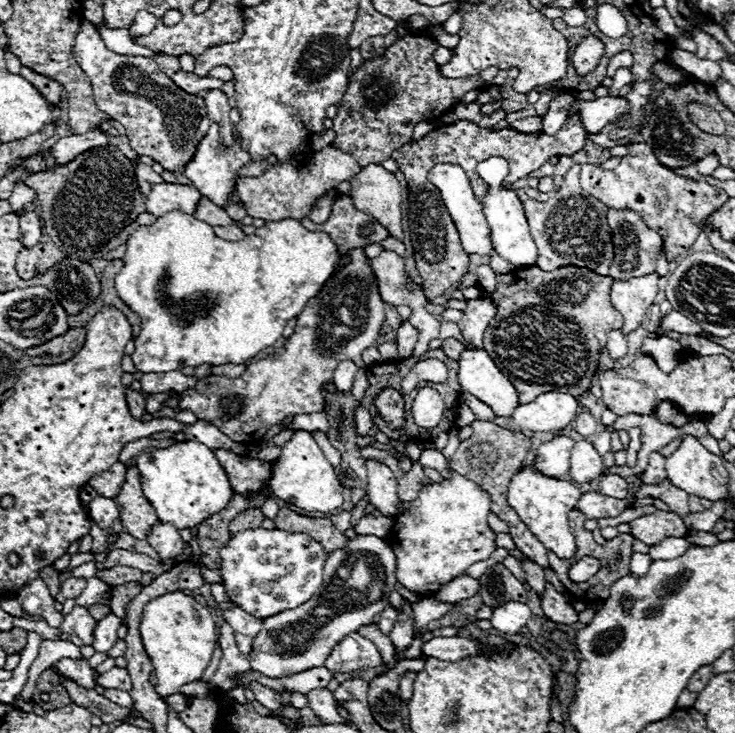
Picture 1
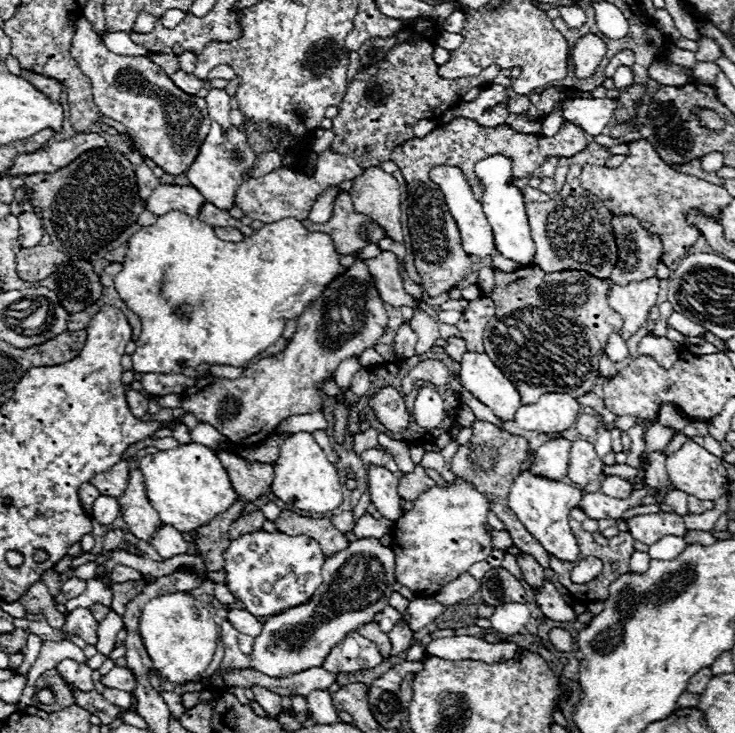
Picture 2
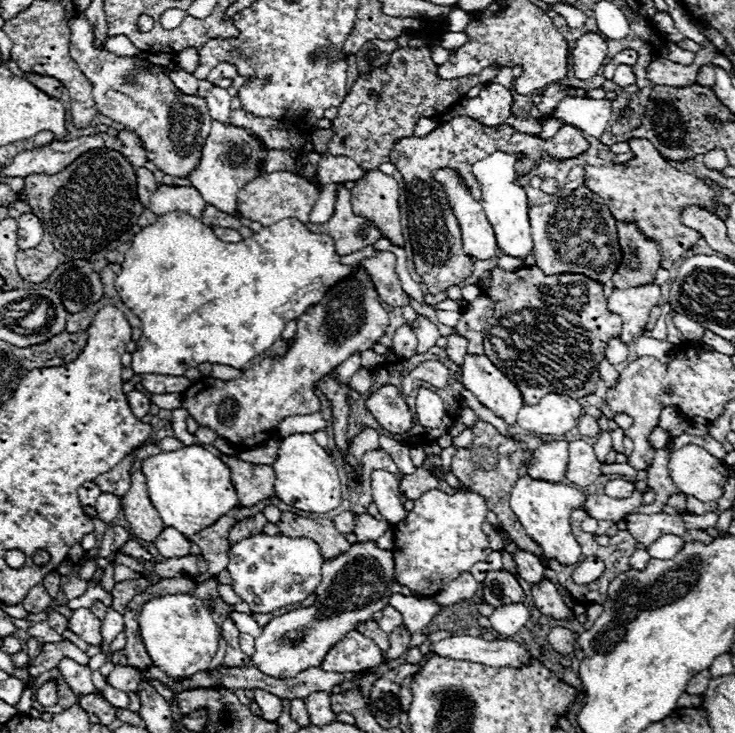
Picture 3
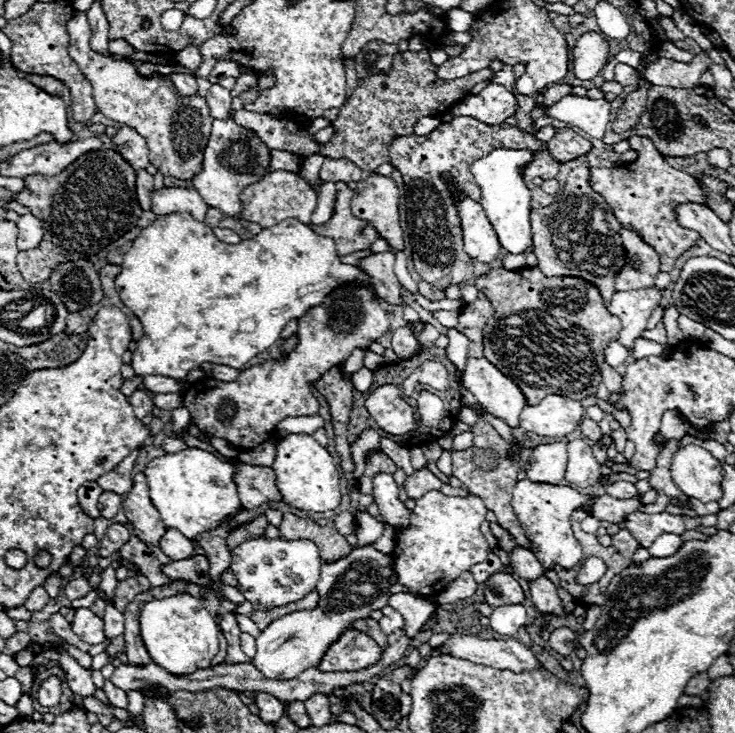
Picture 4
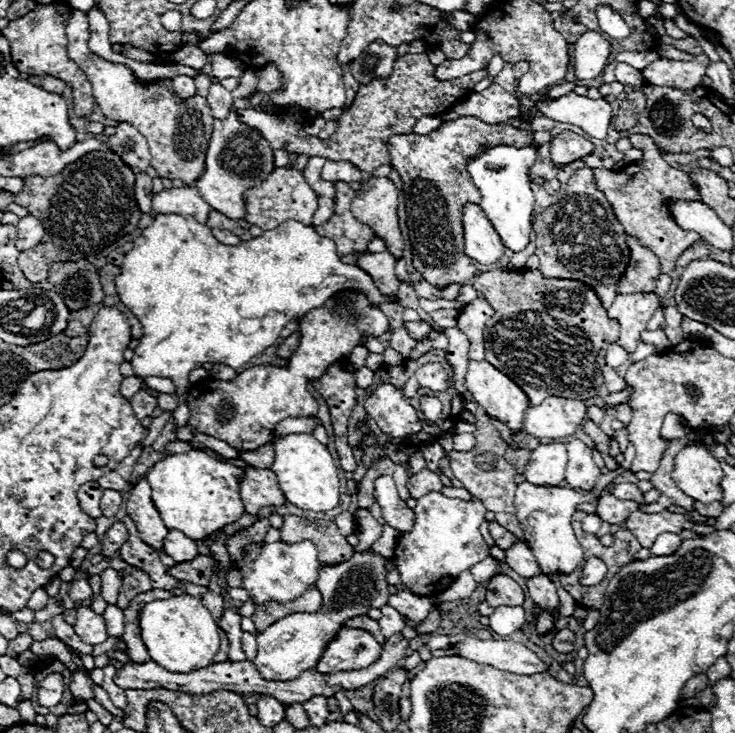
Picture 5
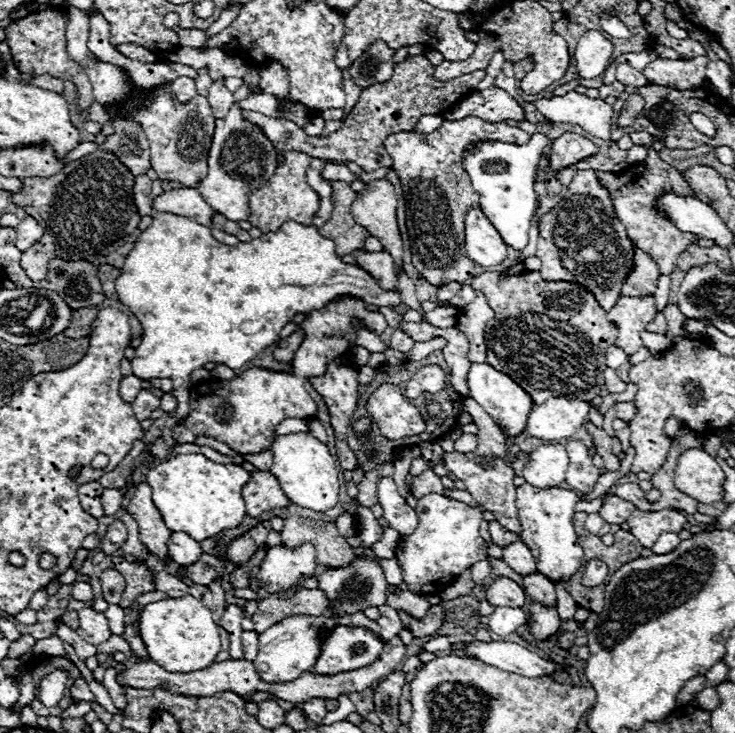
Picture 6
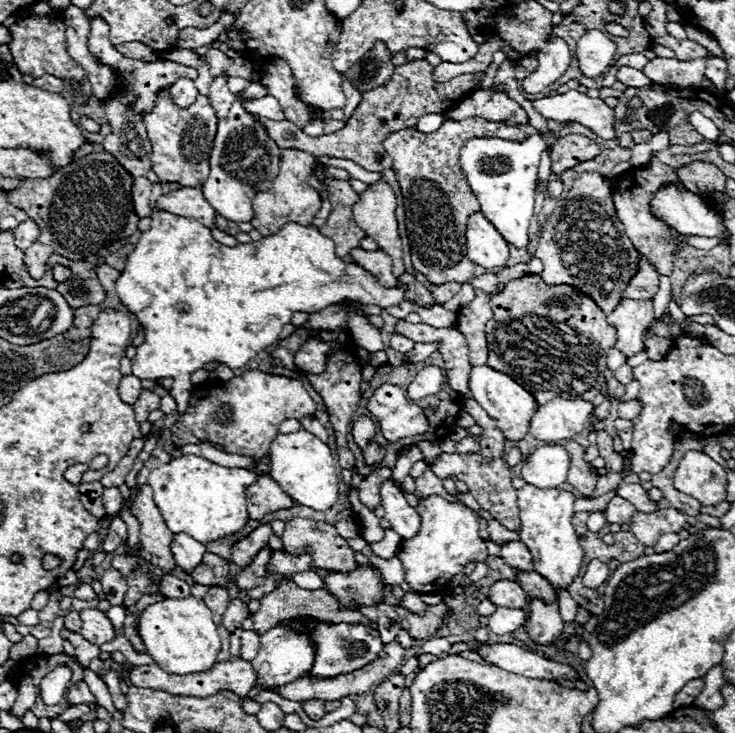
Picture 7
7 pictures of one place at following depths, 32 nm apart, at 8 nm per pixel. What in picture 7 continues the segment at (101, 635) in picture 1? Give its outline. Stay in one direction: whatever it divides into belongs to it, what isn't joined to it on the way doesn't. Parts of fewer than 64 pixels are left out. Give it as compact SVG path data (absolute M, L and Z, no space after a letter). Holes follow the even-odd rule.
M110 606L110 608L106 610L106 616L110 618L110 622L114 624L116 632L120 634L120 630L122 630L122 624L124 624L124 608L122 608L122 606Z

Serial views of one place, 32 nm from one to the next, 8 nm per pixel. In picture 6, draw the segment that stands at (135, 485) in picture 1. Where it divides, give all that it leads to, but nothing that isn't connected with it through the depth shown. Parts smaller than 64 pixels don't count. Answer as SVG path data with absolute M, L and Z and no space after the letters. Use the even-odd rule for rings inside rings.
M138 484L128 502L128 512L136 518L140 528L140 542L146 546L150 554L154 554L160 562L170 558L168 540L170 530L166 528L158 508L152 502L152 488L148 484Z

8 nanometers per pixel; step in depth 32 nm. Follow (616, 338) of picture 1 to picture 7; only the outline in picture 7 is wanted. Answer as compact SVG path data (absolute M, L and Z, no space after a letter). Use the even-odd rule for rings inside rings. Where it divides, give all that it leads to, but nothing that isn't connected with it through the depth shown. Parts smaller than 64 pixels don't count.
M610 348L606 360L608 360L608 368L614 372L614 370L618 370L626 362L626 356L622 356L622 352L618 352L616 348Z

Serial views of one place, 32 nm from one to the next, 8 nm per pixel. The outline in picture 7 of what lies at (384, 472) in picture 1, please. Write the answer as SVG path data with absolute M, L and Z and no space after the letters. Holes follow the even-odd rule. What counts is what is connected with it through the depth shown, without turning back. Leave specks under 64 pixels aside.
M386 480L380 486L380 496L382 496L382 506L386 510L384 518L390 522L392 530L406 540L410 536L416 536L420 528L420 516L416 508L406 502L404 494L394 486L392 480Z

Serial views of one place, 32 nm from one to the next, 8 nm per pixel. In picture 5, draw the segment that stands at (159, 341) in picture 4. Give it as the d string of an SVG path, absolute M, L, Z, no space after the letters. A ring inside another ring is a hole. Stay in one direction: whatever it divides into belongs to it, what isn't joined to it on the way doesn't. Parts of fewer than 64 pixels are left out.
M154 214L154 222L142 230L142 234L134 240L134 248L124 256L122 274L116 278L116 292L120 300L144 326L144 336L140 338L134 358L130 360L132 370L140 378L164 376L176 382L176 396L180 402L172 414L176 426L184 426L190 416L186 396L190 388L188 374L194 368L212 362L238 370L250 358L276 344L280 330L290 320L310 312L312 308L320 308L330 296L346 290L362 292L372 304L378 306L394 302L392 296L378 292L370 274L362 272L362 268L354 264L344 264L336 254L332 240L320 236L314 226L304 226L296 220L286 220L276 230L262 232L250 242L226 246L212 236L212 230L206 224L196 222L192 216ZM242 320L256 320L260 328L254 334L242 334L238 328Z

